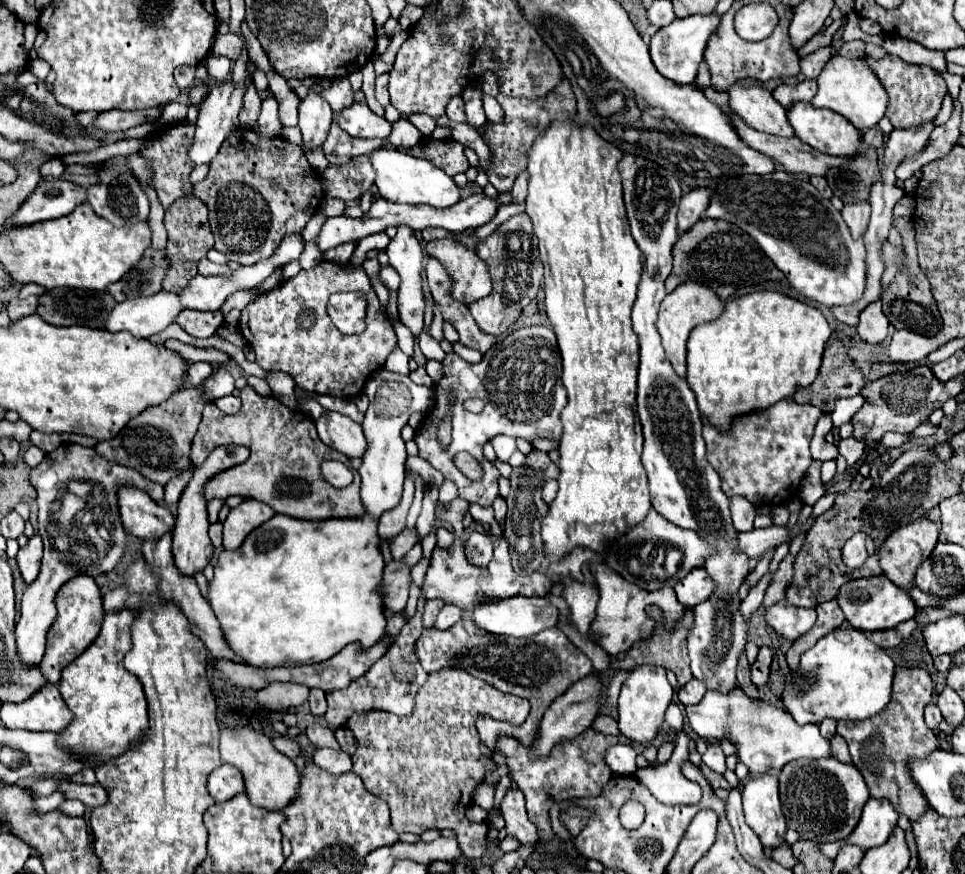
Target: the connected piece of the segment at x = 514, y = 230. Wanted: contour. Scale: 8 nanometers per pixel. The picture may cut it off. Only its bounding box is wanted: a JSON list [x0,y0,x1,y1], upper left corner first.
[467,213,543,335]

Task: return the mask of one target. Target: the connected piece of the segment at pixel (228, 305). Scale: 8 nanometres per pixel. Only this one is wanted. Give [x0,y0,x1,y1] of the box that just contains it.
[221,291,251,315]

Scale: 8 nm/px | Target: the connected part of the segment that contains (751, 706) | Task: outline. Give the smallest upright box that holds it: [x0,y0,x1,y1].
[685,685,833,775]

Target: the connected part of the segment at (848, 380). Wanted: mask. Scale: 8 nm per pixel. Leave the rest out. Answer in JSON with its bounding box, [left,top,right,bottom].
[793,341,865,415]

